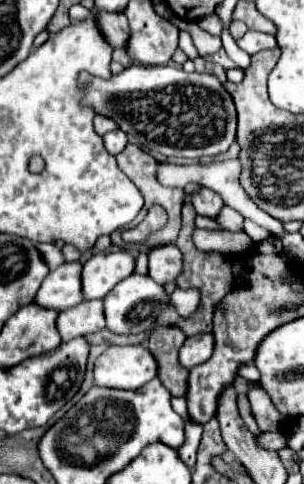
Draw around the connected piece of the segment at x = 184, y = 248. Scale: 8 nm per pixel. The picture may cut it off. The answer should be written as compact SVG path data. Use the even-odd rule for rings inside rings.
M191 203L183 205L183 225L181 225L181 231L179 231L179 239L177 239L175 245L179 247L179 251L183 253L183 271L181 271L181 277L177 279L177 287L179 289L189 289L189 287L195 287L199 289L201 293L201 305L197 309L197 313L191 317L191 319L181 319L177 315L177 311L173 307L169 307L167 311L161 311L161 315L157 317L157 323L153 329L157 327L165 327L165 325L173 325L173 327L179 327L187 337L189 335L195 335L195 333L203 333L203 329L209 329L213 327L211 325L211 319L213 319L213 309L215 309L215 303L219 303L227 293L229 289L233 289L233 273L231 273L231 263L225 255L221 253L205 253L205 251L199 251L195 245L193 245L193 229L195 229L195 209Z

